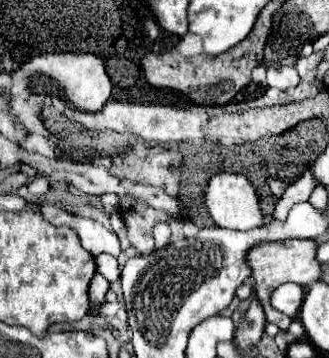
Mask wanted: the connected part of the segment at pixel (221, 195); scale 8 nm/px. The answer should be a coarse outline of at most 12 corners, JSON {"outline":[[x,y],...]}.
{"outline":[[213,175],[205,205],[219,227],[265,221],[245,175]]}

